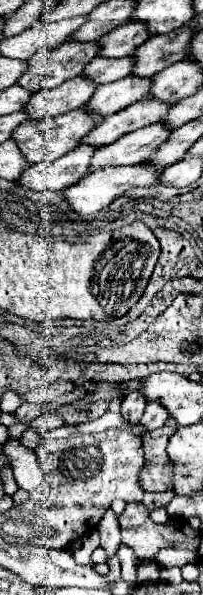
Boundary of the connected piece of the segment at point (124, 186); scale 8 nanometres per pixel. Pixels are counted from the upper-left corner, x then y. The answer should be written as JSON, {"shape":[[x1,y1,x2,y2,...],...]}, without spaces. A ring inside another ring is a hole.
{"shape":[[132,164,132,166,110,166,110,168,100,168,88,176,84,176,84,180,80,180,80,184,74,184,72,188,68,188,68,192,64,192,64,198,68,200,68,204,72,206,72,210,76,210,80,216,88,216,98,212,100,208,104,208,106,204,110,204,114,198,122,196,126,190,130,190,132,186,150,186,150,184,158,184,160,176,164,174,164,168,156,168,152,164]]}

